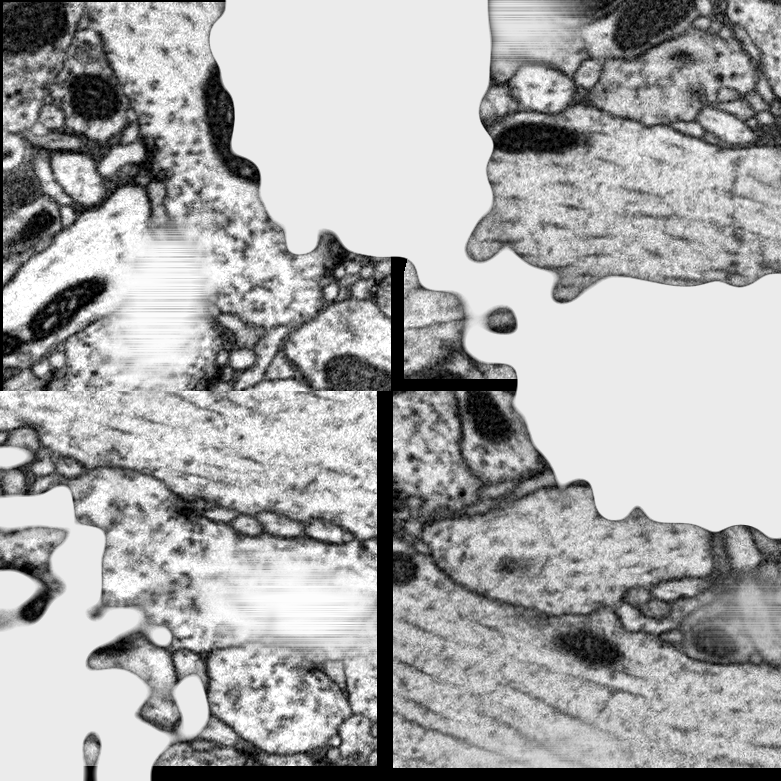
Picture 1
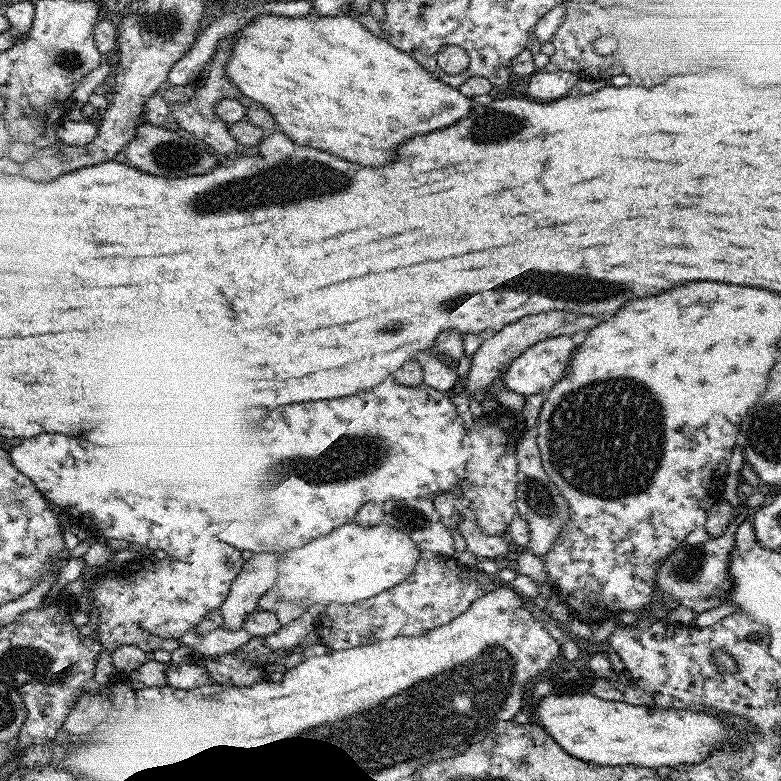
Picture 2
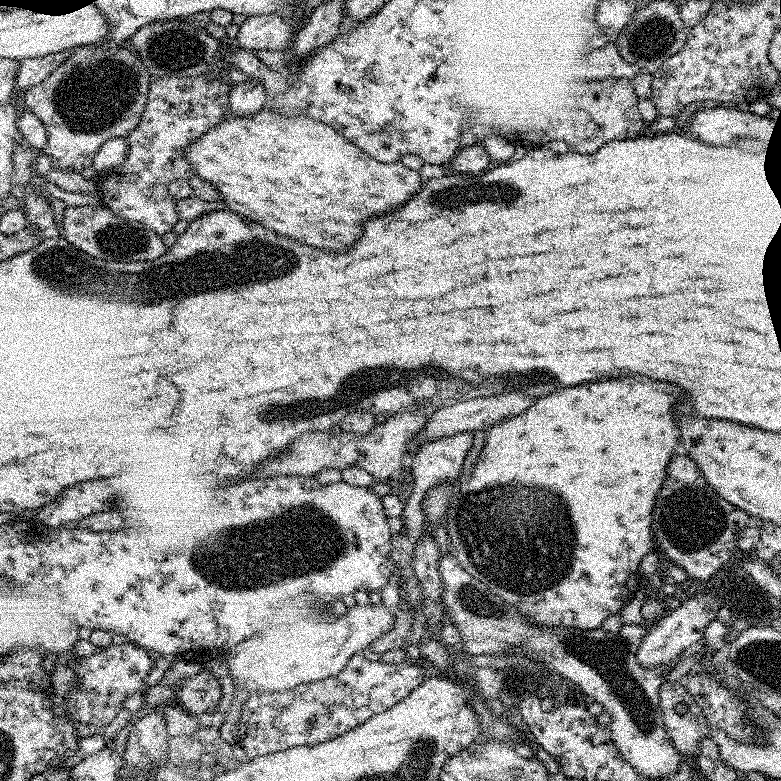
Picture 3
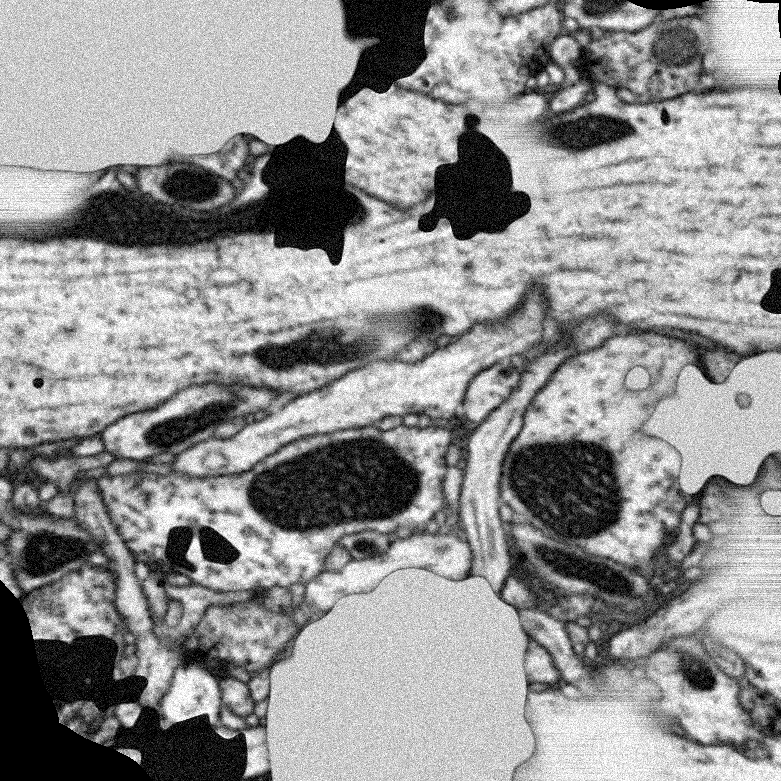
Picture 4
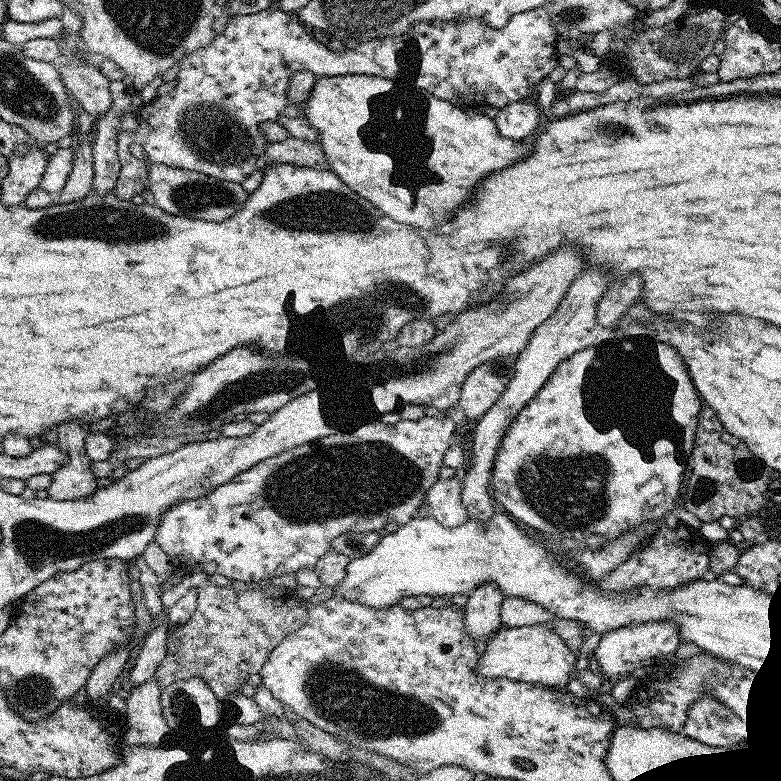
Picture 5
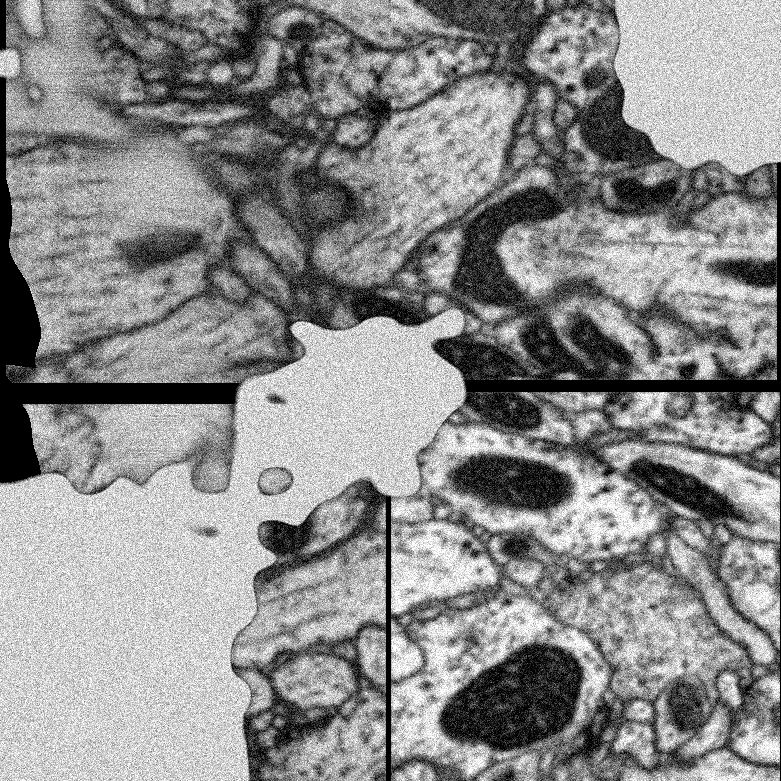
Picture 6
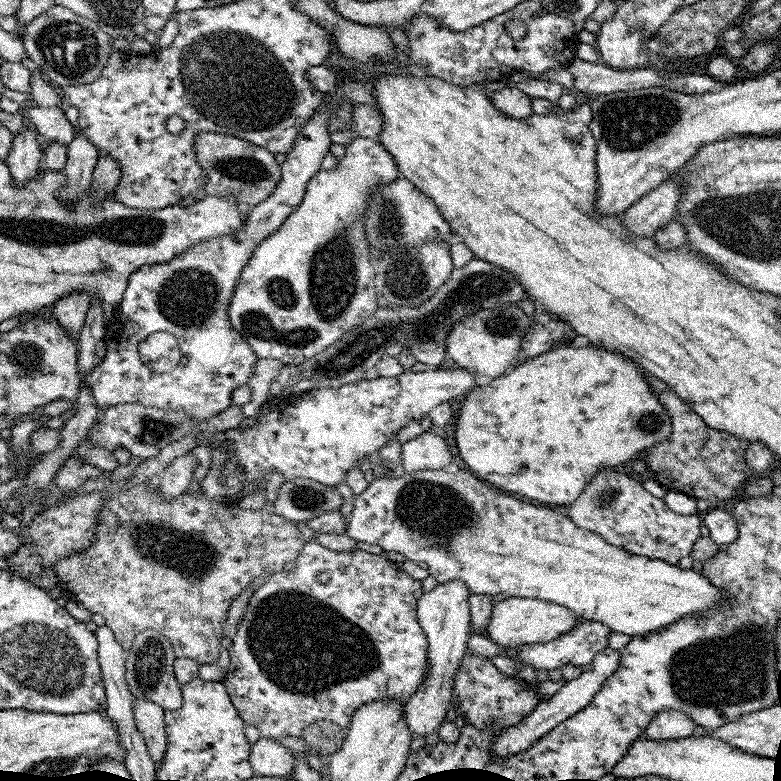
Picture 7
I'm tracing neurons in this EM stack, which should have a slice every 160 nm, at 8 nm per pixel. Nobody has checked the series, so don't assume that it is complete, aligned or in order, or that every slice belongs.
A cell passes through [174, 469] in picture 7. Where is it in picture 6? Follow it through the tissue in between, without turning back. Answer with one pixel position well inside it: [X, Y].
[694, 566]

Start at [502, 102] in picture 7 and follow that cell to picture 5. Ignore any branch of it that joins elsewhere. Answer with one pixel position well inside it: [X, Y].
[519, 120]

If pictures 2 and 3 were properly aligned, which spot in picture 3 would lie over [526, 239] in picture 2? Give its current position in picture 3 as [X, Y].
[466, 310]

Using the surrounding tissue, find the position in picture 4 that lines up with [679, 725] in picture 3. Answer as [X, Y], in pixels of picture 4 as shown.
[731, 674]

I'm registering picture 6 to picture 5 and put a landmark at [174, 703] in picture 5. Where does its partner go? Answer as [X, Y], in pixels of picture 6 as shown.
[693, 694]

